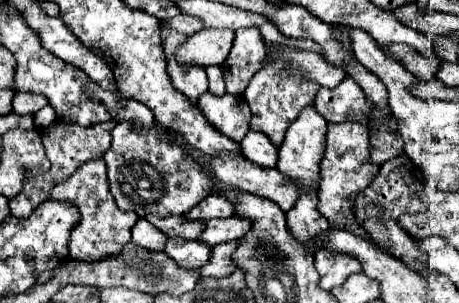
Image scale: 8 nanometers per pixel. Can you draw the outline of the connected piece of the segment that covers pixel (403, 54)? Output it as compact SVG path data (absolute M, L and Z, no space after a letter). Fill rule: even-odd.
M389 45L387 49L419 81L435 79L437 71L441 67L441 59L439 57L419 55L419 51L411 51L411 47L407 47L407 45Z

